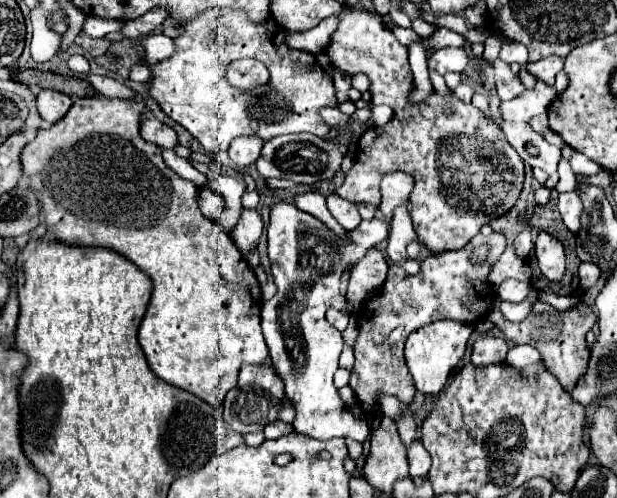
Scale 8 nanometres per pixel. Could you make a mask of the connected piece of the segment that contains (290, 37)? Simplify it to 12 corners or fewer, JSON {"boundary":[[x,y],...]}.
{"boundary":[[337,19],[303,33],[285,31],[291,49],[317,55],[327,47]]}

